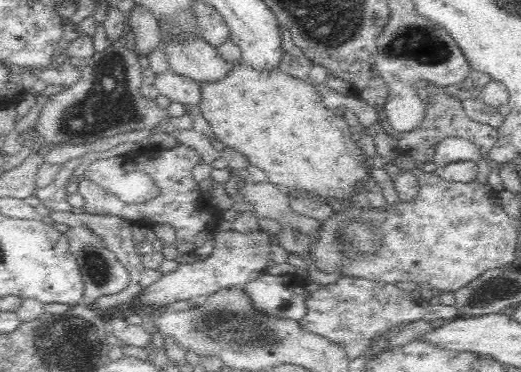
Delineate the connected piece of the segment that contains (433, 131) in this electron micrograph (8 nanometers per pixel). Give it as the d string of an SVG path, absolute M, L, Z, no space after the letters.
M416 79L413 85L418 96L425 102L426 114L420 125L415 127L413 131L395 132L392 135L396 139L396 147L401 156L407 157L417 166L421 166L432 161L436 145L443 138L457 136L472 141L480 151L481 157L488 161L489 148L493 147L494 143L497 143L499 137L498 128L471 119L467 115L459 97L457 95L449 95L445 91L445 87L425 79Z

